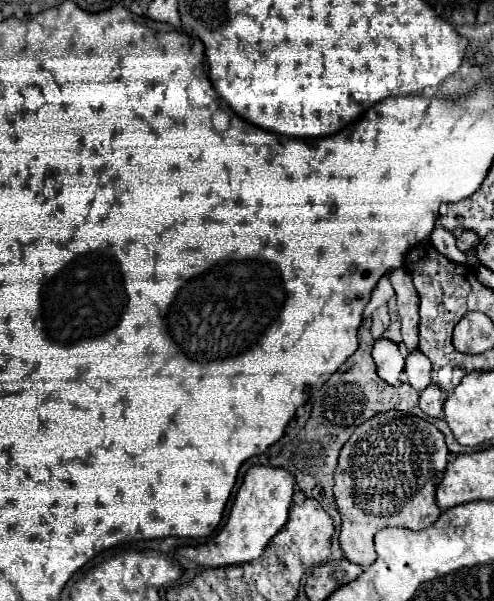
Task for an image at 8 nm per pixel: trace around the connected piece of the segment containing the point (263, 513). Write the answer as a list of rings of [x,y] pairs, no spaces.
[[[254,465],[244,477],[242,487],[234,499],[230,519],[212,540],[195,546],[184,546],[178,549],[186,559],[202,567],[228,567],[240,565],[260,557],[268,541],[282,529],[288,521],[288,511],[292,507],[292,495],[296,489],[296,477],[284,467],[266,467]]]

